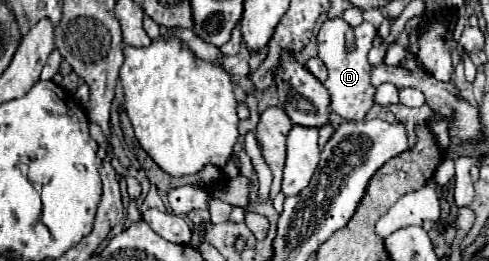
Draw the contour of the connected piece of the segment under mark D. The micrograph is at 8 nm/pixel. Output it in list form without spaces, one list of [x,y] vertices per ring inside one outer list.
[[[343,19],[325,21],[317,35],[317,51],[319,51],[319,59],[327,65],[327,71],[329,71],[329,77],[323,85],[331,95],[331,111],[343,117],[345,121],[363,121],[367,111],[375,105],[373,101],[375,87],[371,85],[371,65],[367,61],[367,53],[373,45],[377,29],[371,23],[361,23],[355,29],[355,49],[353,51],[347,49],[347,41],[345,41],[347,29],[349,25]]]

